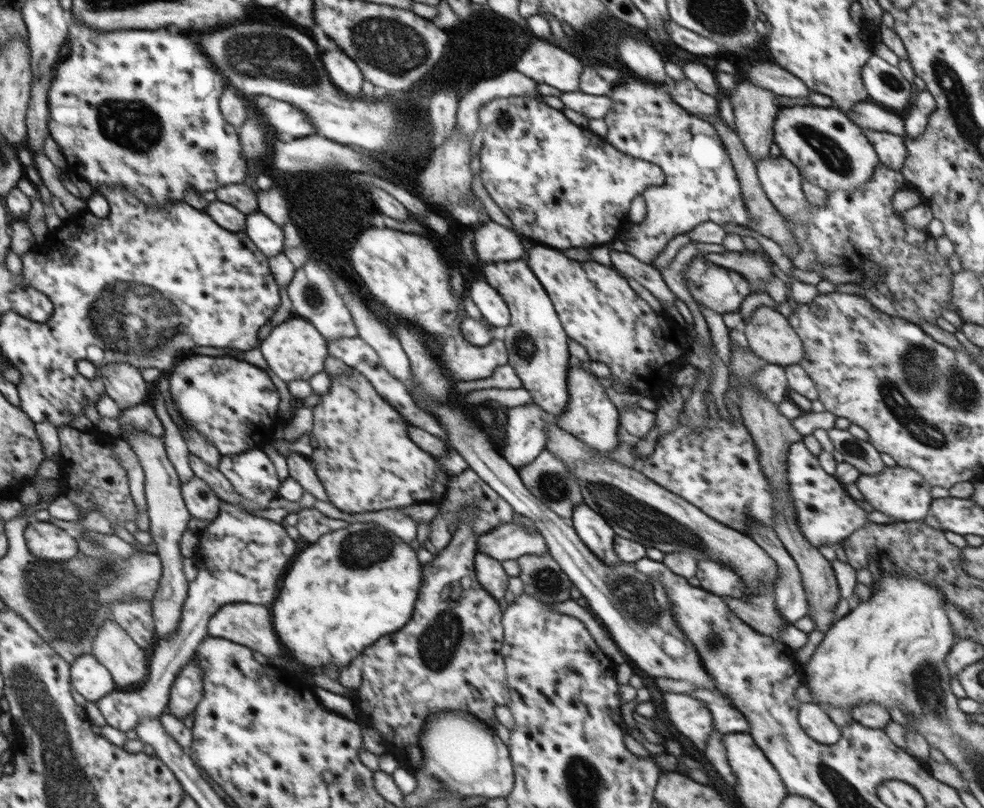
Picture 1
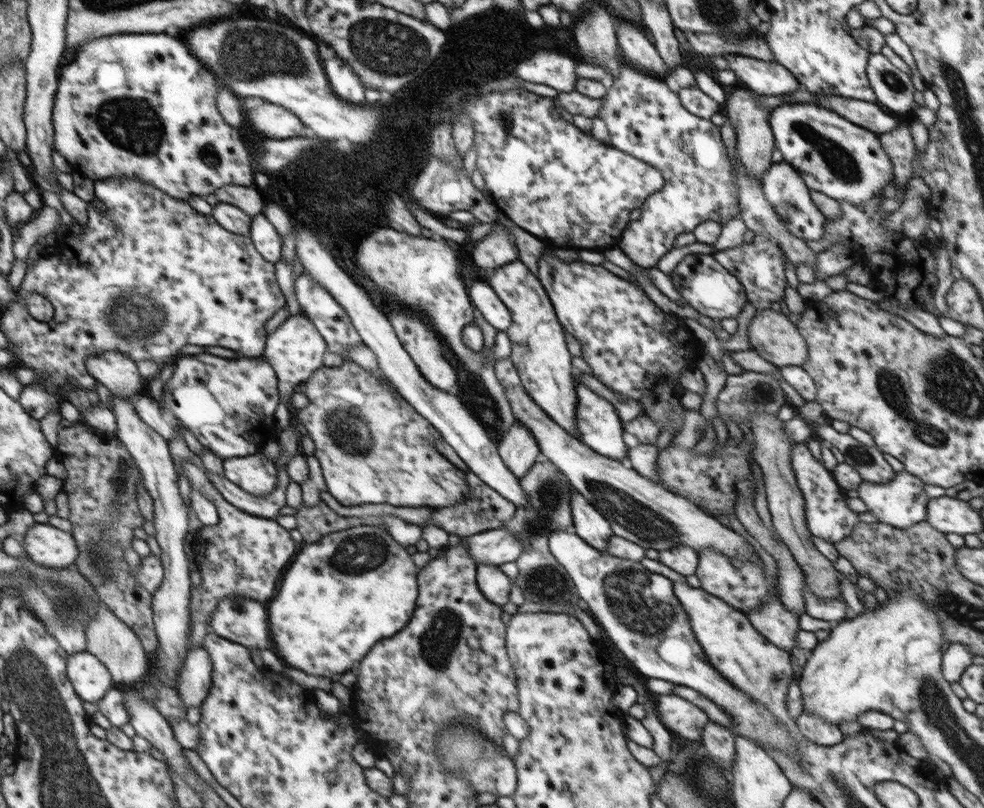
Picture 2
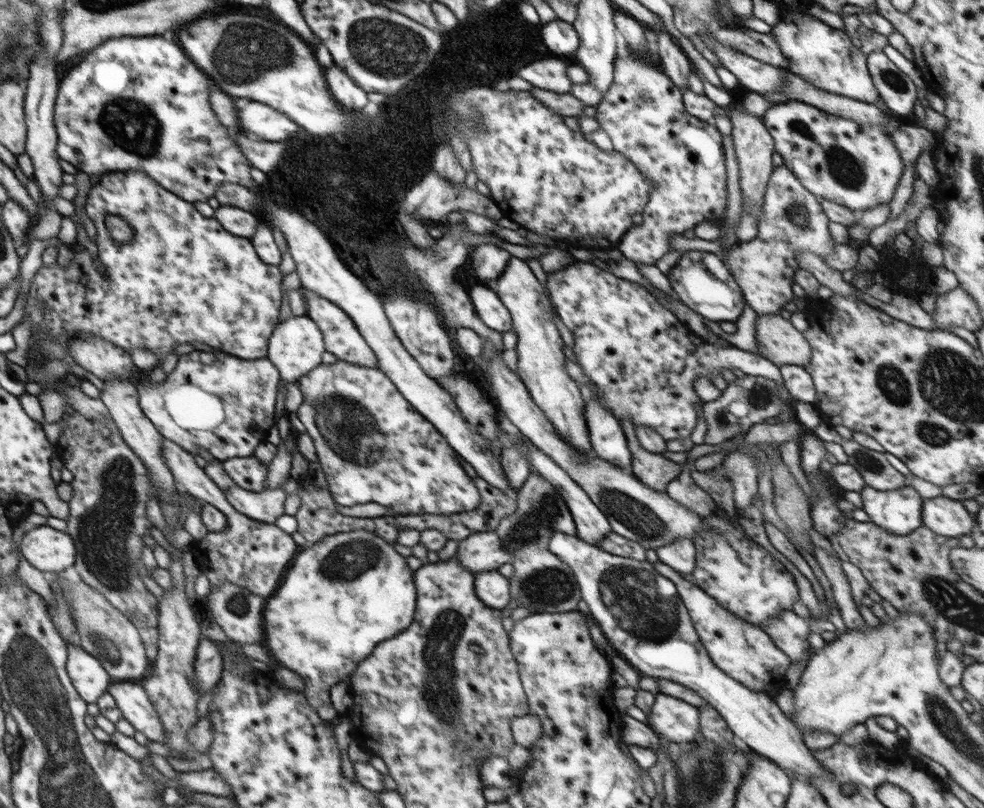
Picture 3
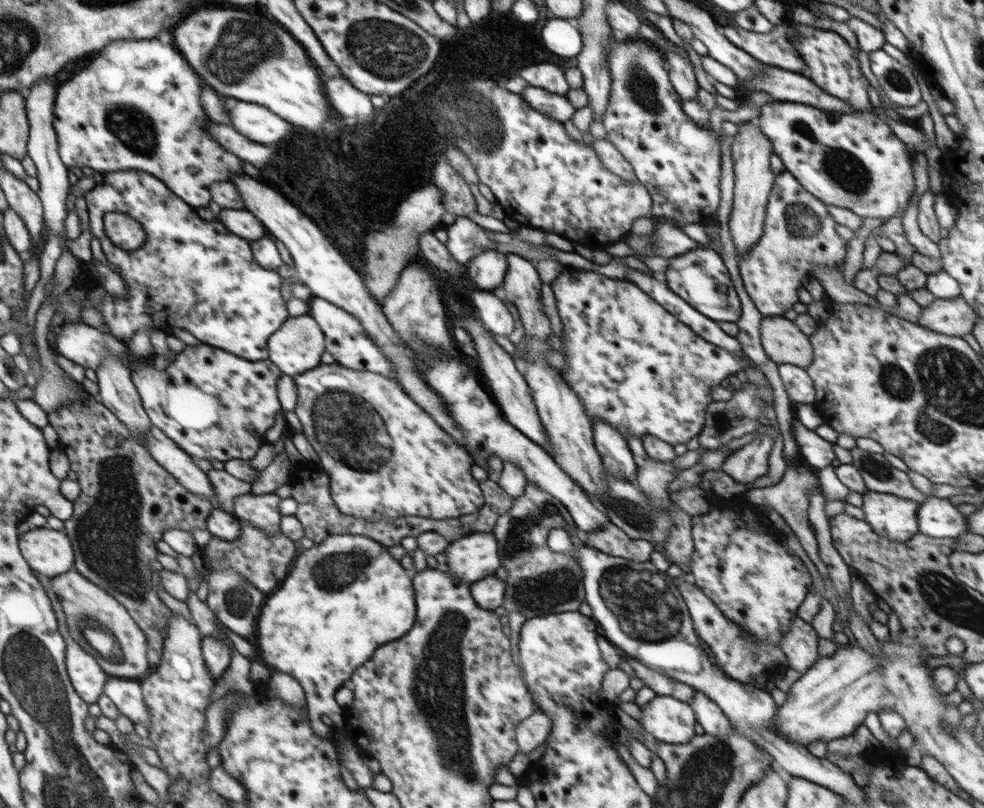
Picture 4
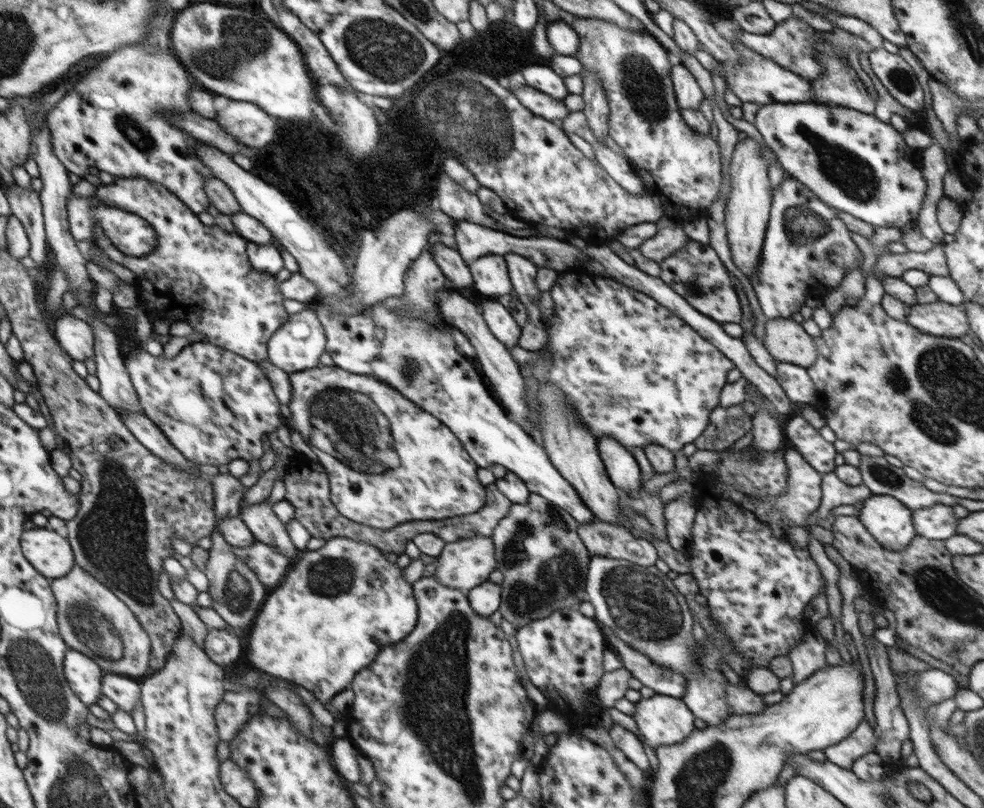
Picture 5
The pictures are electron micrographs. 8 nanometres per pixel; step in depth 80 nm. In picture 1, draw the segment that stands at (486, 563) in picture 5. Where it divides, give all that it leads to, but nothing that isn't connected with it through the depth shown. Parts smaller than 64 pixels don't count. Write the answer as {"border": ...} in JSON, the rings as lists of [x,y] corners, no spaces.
{"border":[[[518,521],[507,522],[492,529],[478,538],[477,553],[494,558],[500,563],[506,560],[518,560],[526,554],[544,556],[550,554],[542,534],[535,527],[525,526]]]}

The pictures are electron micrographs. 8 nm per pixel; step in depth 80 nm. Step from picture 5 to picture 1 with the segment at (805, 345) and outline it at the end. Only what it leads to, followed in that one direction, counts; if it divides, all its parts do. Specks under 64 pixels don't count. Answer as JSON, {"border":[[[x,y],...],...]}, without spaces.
{"border":[[[758,307],[741,327],[749,348],[765,364],[785,367],[802,361],[804,344],[790,326],[790,321],[777,309]]]}

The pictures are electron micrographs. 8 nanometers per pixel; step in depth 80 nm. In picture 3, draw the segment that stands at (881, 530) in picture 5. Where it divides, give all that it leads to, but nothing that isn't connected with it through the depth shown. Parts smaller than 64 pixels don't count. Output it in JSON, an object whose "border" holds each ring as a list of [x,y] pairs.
{"border":[[[866,485],[862,492],[863,506],[870,520],[891,534],[910,535],[923,524],[923,499],[912,485],[896,490],[876,490]]]}

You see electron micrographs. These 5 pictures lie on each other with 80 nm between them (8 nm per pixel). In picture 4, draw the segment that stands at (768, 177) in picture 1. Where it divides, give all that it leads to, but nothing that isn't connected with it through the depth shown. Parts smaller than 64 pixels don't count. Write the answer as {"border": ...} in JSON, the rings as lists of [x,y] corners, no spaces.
{"border":[[[782,171],[775,177],[774,186],[766,205],[764,230],[760,240],[743,256],[738,256],[739,273],[745,289],[756,308],[763,316],[780,316],[792,308],[798,299],[798,290],[803,288],[802,280],[812,276],[813,266],[840,269],[844,266],[847,240],[842,239],[835,228],[835,220],[828,212],[828,208],[818,198],[815,198],[788,172]]]}

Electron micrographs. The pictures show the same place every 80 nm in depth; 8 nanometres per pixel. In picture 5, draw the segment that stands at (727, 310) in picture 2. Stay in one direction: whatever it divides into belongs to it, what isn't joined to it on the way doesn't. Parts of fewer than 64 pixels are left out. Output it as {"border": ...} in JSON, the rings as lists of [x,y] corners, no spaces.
{"border":[[[690,240],[686,246],[667,256],[659,264],[661,268],[659,277],[698,312],[717,323],[742,323],[743,310],[733,278],[729,276],[726,267],[710,244],[704,245]]]}

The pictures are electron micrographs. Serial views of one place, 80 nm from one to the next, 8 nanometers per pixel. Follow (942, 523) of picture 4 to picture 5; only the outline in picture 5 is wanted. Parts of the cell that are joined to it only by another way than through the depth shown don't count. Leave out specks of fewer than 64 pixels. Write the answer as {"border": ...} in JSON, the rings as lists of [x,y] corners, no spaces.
{"border":[[[938,503],[920,510],[912,511],[913,525],[916,535],[930,540],[946,540],[957,534],[957,524],[959,519],[952,512],[952,507]]]}

